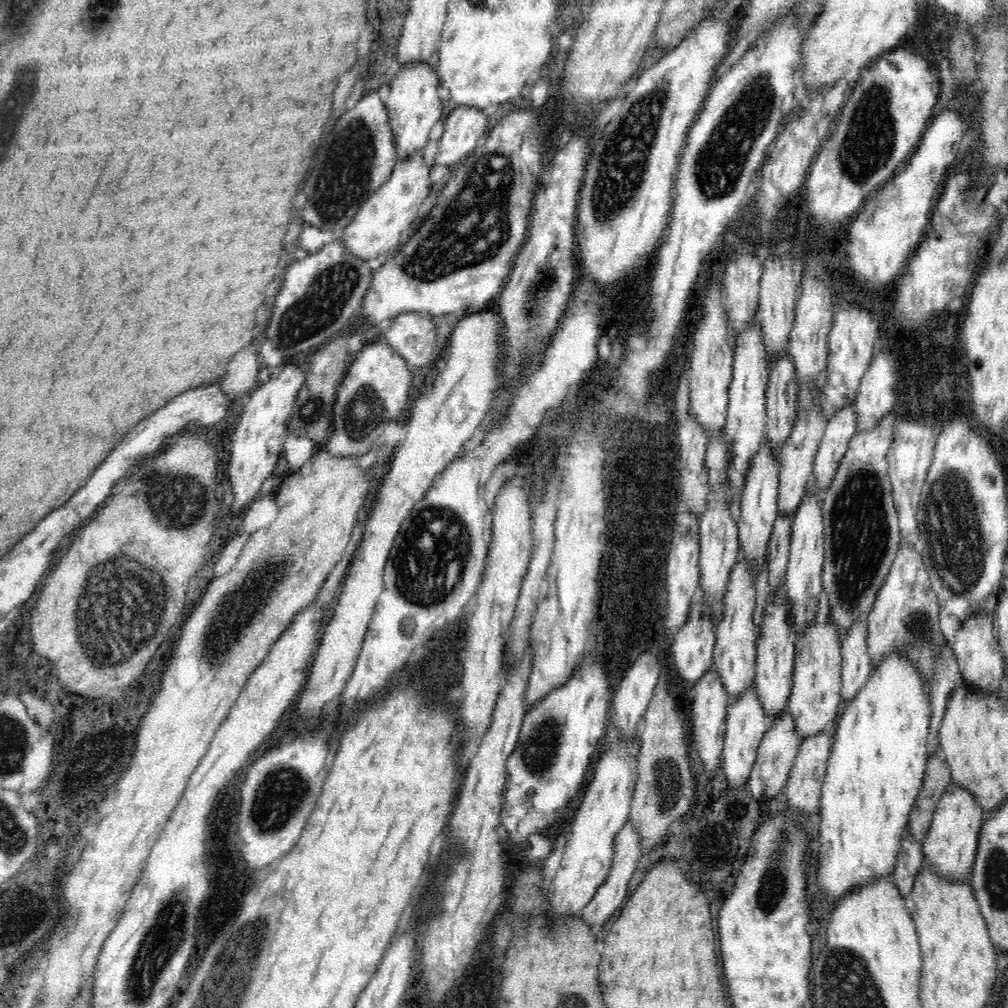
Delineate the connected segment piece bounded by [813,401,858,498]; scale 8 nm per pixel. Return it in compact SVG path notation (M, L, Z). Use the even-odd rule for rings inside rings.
M855 401L834 411L828 419L820 447L815 456L813 476L820 498L824 498L827 488L836 474L837 466L846 454L852 436L856 434L858 415Z

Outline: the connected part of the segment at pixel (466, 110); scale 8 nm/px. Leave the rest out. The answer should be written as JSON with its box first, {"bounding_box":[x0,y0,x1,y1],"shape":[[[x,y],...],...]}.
{"bounding_box":[433,106,489,166],"shape":[[[469,106],[456,107],[446,117],[433,166],[450,166],[467,157],[476,148],[480,138],[485,137],[488,124],[489,118],[482,110]]]}

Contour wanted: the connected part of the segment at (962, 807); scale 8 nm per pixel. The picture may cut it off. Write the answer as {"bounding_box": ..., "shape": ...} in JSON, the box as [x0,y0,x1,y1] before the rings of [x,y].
{"bounding_box":[923,781,984,882],"shape":[[[952,781],[934,812],[923,844],[925,859],[930,861],[932,871],[950,881],[970,882],[973,862],[978,854],[979,832],[984,823],[984,814],[974,796]]]}

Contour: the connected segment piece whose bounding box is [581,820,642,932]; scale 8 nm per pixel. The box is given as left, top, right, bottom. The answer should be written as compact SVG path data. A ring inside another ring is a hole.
M628 820L616 833L616 838L614 838L614 856L612 857L612 864L610 865L606 880L604 880L602 886L598 888L592 900L586 904L581 913L581 917L595 932L602 929L604 922L608 921L614 912L620 908L620 903L625 902L624 898L628 896L630 878L632 878L632 874L634 874L634 870L637 868L638 859L641 855L640 833L638 833L638 829L634 827L634 823Z

